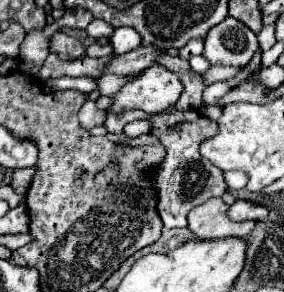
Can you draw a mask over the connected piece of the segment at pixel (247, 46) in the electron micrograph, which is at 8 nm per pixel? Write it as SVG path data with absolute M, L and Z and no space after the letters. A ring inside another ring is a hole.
M225 17L205 37L203 57L211 65L249 65L257 51L257 35L241 21Z

